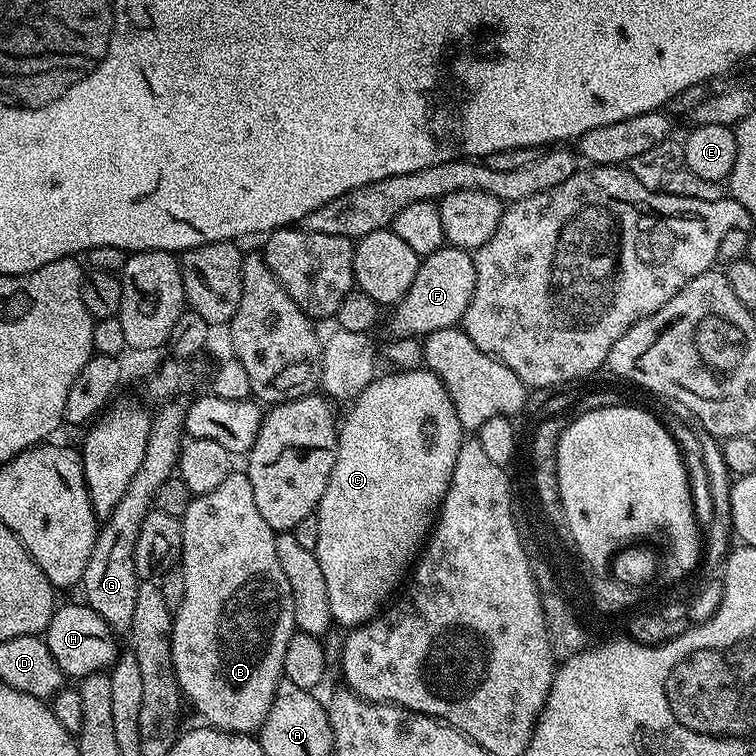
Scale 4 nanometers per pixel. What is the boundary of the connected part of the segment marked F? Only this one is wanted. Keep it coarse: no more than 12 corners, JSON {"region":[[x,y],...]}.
{"region":[[469,249],[423,257],[391,335],[457,327],[474,294]]}

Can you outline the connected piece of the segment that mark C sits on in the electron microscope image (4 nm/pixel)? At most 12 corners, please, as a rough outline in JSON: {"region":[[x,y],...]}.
{"region":[[436,373],[338,424],[315,554],[344,630],[405,583],[466,430]]}

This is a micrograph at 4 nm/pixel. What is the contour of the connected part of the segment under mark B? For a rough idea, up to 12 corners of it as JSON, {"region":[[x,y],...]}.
{"region":[[233,470],[182,517],[183,699],[259,733],[297,631]]}

